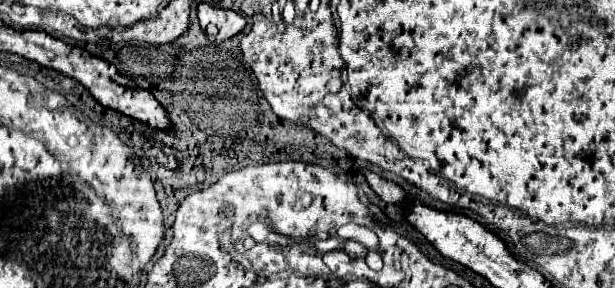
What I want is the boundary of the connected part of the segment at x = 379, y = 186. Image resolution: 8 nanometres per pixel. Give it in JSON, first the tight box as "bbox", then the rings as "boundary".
{"bbox":[364,170,406,206],"boundary":[[[368,170],[364,172],[364,176],[366,176],[368,184],[372,186],[372,190],[374,190],[384,202],[394,204],[394,206],[402,206],[402,202],[406,200],[406,192],[404,192],[400,186],[396,186],[394,182],[388,182],[388,180],[384,180],[384,178],[380,178],[378,174],[368,172]]]}

